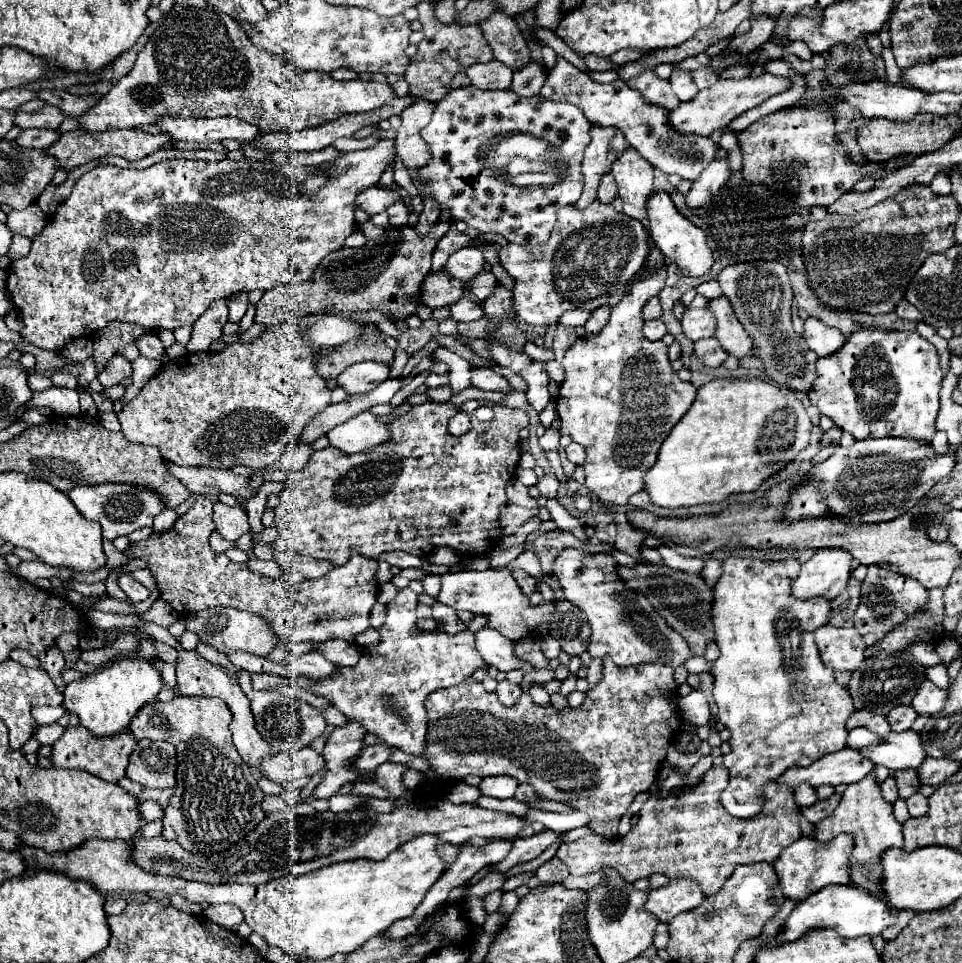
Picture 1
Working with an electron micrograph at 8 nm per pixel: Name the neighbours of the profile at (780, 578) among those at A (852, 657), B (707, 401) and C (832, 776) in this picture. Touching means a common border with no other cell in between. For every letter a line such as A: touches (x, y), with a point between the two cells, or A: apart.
A: touches (818, 649)
B: apart
C: touches (811, 762)

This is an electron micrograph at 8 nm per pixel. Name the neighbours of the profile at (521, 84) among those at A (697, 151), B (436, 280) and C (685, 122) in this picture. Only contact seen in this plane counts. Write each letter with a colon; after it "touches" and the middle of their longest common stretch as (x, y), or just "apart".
A: touches (544, 83)
B: apart
C: apart

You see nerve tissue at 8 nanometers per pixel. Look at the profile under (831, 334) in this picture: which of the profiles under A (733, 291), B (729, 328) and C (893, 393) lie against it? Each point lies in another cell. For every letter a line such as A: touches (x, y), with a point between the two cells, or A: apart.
A: touches (809, 348)
B: apart
C: touches (835, 350)

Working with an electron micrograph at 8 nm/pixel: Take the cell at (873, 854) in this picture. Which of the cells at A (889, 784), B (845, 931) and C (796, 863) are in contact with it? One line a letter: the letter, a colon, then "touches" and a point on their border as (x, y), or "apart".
A: touches (883, 795)
B: touches (867, 891)
C: touches (849, 854)

